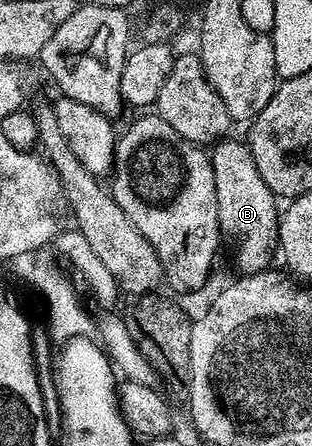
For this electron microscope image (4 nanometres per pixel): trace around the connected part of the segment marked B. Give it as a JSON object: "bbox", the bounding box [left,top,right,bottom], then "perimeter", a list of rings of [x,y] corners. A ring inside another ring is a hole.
{"bbox":[209,141,280,274],"perimeter":[[[230,141],[213,143],[209,151],[212,176],[216,180],[218,227],[227,239],[230,237],[230,242],[238,253],[237,273],[259,274],[273,263],[270,262],[273,258],[276,258],[280,202],[268,188],[268,184],[264,184],[260,172],[256,172],[249,145],[245,141]]]}

